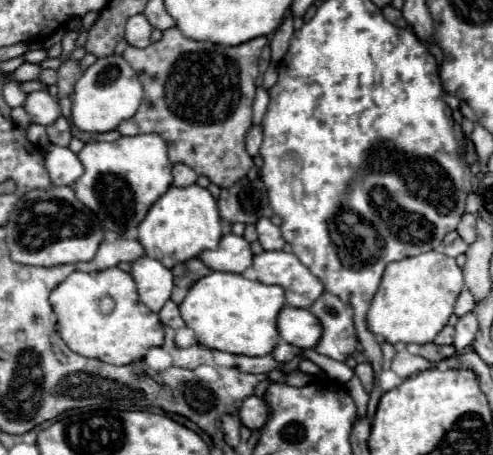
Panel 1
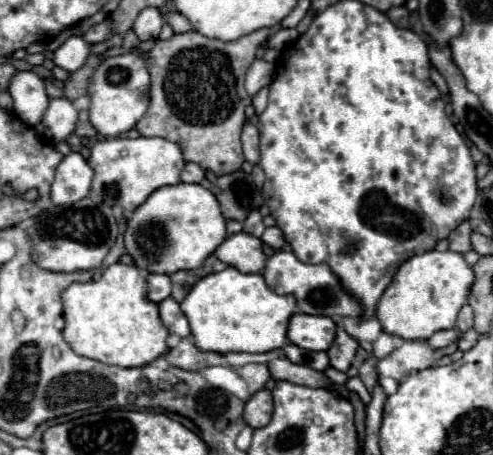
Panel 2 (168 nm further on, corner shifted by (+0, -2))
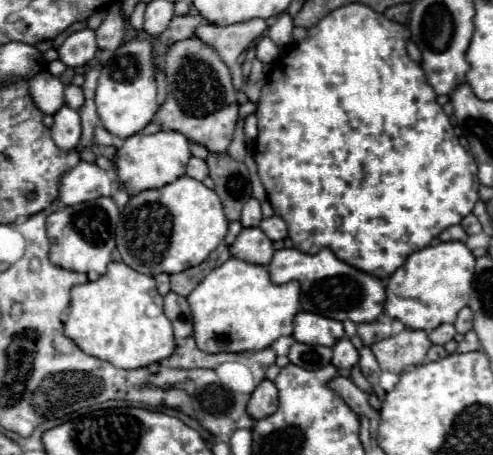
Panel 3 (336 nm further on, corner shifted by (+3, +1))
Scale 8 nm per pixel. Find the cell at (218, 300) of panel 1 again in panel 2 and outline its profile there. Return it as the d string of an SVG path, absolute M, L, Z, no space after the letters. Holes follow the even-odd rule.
M225 267L219 273L199 279L181 301L181 309L189 319L193 343L199 349L213 353L265 353L281 349L287 343L287 325L295 313L295 297L271 291L261 273L245 275L235 267Z

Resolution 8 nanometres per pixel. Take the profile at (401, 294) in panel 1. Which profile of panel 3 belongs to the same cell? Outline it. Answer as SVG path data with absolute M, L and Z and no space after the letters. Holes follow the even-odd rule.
M440 242L438 246L426 246L418 252L412 252L406 262L386 280L386 302L384 314L388 318L400 320L412 330L434 330L440 324L452 324L456 314L468 304L468 294L474 278L474 256L462 242Z

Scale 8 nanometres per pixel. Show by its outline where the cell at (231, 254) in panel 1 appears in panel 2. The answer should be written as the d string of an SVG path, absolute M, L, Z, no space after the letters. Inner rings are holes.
M235 233L223 241L223 245L215 251L215 255L227 263L239 269L241 273L259 273L267 261L267 255L263 253L261 243L261 259L259 259L259 239L249 233ZM261 261L261 269L259 269Z

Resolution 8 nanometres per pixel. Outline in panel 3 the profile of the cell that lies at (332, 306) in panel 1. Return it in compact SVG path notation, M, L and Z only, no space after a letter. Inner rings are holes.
M340 338L334 346L332 346L332 364L336 368L352 368L358 364L358 350L352 346L352 342L348 338Z

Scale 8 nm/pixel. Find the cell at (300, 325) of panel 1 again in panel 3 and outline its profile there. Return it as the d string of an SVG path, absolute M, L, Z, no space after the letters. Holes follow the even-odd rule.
M298 312L294 318L292 336L296 342L304 344L334 346L344 336L344 328L342 322L336 322L332 318L324 318L312 312Z

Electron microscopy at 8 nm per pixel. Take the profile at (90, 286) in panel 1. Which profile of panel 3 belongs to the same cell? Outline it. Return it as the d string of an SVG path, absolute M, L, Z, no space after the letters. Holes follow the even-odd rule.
M110 262L108 272L98 280L72 288L64 332L82 352L126 370L160 362L176 346L172 324L162 312L162 296L156 290L154 278L132 270L124 262Z

